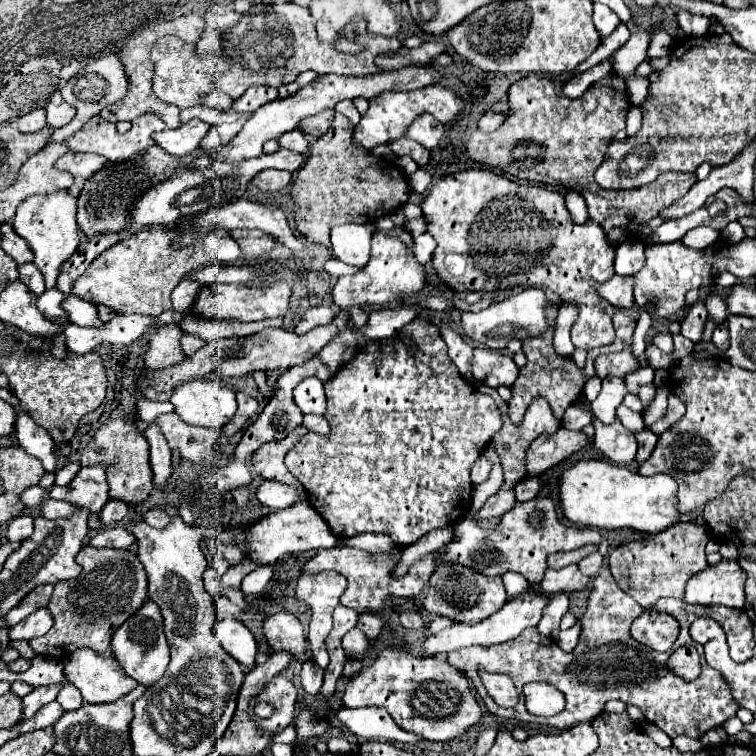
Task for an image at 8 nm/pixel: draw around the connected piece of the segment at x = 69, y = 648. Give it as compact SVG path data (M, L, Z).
M84 547L76 555L76 563L82 567L82 573L76 579L54 585L54 593L48 603L48 611L54 613L54 627L44 637L30 639L30 647L38 655L68 659L82 647L106 655L112 651L110 639L114 631L146 603L146 571L134 553L126 549Z

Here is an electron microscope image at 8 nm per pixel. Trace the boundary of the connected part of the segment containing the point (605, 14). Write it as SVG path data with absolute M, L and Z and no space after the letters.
M606 7L594 13L594 23L600 29L600 35L602 37L610 35L610 31L614 31L614 27L616 27L616 21L612 21L610 17L614 17L614 13L610 9L606 9Z

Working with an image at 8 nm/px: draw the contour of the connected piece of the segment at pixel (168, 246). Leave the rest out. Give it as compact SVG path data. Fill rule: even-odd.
M152 226L149 231L122 239L88 265L88 269L76 279L72 293L94 305L106 305L118 315L138 313L156 317L168 311L172 307L170 293L184 275L202 267L202 263L208 265L214 261L230 261L230 245L236 245L224 227L214 227L212 232L202 237L202 241L196 239L192 245L175 249L172 243L179 237L180 228ZM223 235L224 241L215 241L223 238ZM224 251L228 255L224 255Z

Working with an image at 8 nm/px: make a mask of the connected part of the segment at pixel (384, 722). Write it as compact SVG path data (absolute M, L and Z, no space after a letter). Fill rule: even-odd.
M365 707L358 709L342 708L334 711L334 715L358 737L364 739L380 739L380 741L398 741L408 745L418 745L424 741L422 735L400 729L390 713L382 707Z

